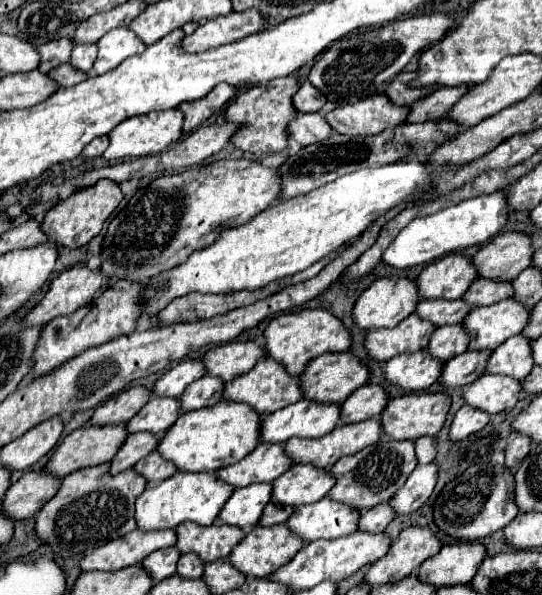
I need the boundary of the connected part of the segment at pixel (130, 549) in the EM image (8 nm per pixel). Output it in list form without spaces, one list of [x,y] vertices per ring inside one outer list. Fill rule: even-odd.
[[[135,529],[129,535],[115,539],[81,561],[83,571],[95,571],[91,567],[129,567],[141,563],[145,557],[149,557],[157,549],[167,549],[177,543],[177,533],[175,529],[165,529],[165,531],[141,531]]]

